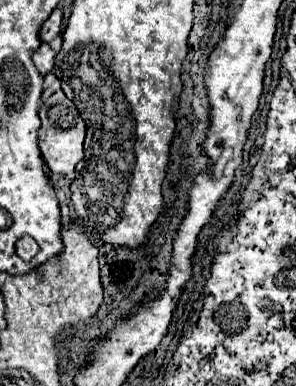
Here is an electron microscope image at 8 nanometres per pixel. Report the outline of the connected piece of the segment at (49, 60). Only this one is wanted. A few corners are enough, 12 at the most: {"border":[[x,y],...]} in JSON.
{"border":[[50,44],[34,52],[34,60],[40,76],[52,70],[56,52]]}

